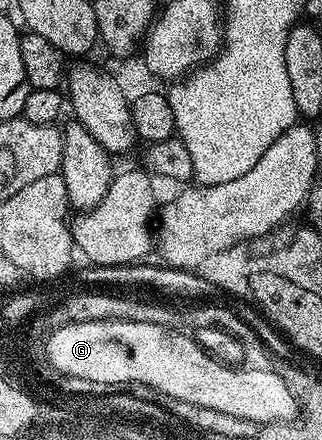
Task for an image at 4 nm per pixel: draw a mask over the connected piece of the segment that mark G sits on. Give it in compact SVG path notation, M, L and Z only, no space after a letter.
M95 320L79 322L78 324L62 324L60 328L54 328L49 332L43 352L48 356L48 367L57 371L61 376L74 376L75 378L87 378L91 382L107 383L111 385L144 385L147 389L153 389L156 393L169 397L170 401L176 402L181 406L197 406L210 407L214 414L222 412L225 416L234 416L237 420L247 420L252 424L280 424L289 422L298 415L299 405L297 403L297 395L287 386L287 382L281 377L280 371L267 368L268 366L250 366L251 368L228 368L225 364L220 364L217 360L212 360L195 341L189 336L184 336L181 330L174 330L172 327L163 325L153 325L151 322L131 321L131 320Z

